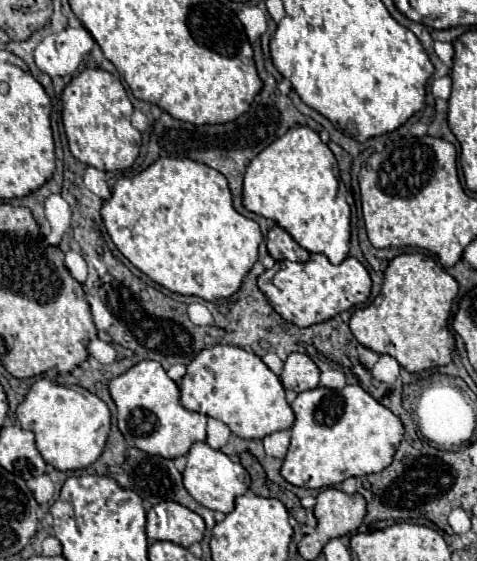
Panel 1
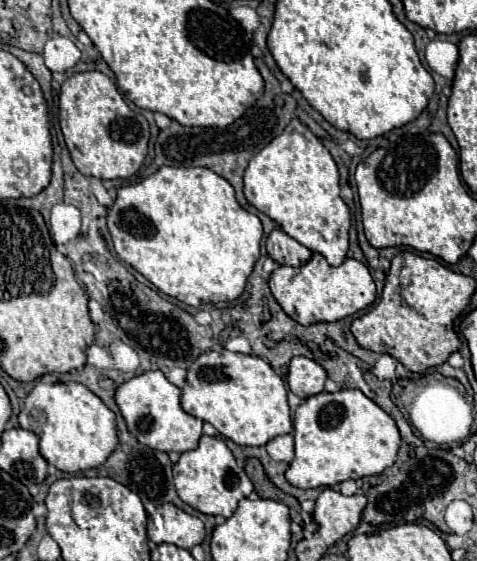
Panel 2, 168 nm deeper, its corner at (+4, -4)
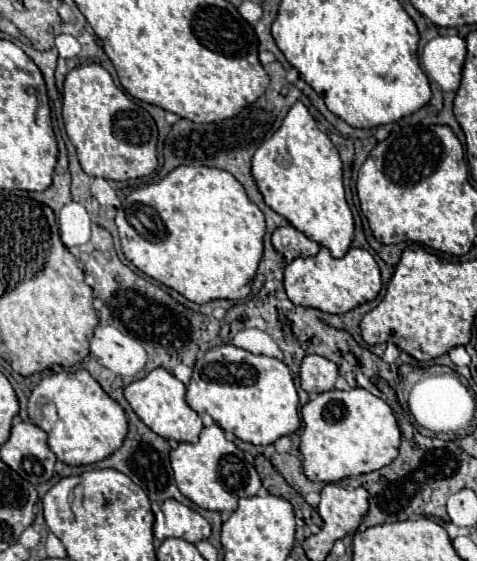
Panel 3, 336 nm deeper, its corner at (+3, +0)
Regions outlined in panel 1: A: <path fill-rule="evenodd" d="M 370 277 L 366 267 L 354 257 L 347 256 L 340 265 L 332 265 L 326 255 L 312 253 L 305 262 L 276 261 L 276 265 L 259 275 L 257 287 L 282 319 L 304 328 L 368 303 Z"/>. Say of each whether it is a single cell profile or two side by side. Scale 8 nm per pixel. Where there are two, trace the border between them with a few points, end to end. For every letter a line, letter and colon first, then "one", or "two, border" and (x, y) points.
A: one

